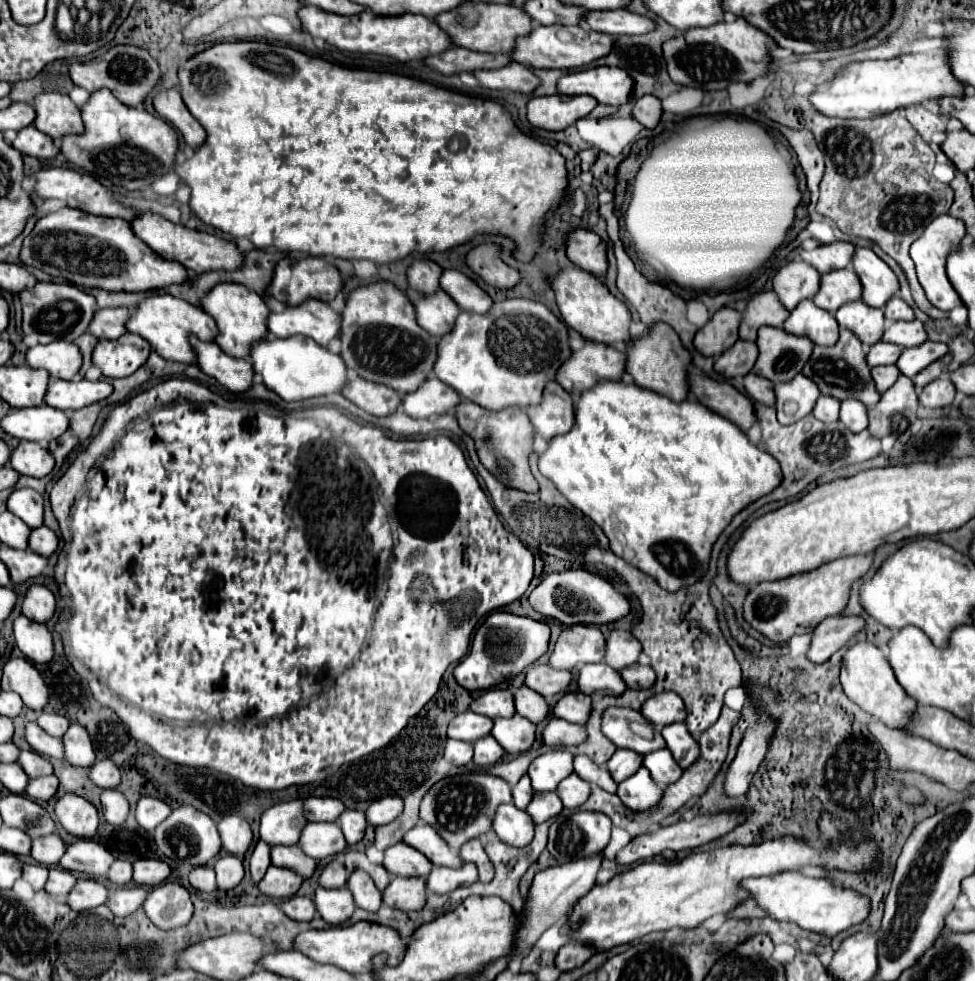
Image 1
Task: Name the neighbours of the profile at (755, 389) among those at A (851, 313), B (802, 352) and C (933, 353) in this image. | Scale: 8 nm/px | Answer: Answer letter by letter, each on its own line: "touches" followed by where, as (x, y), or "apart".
A: apart
B: touches (763, 376)
C: apart

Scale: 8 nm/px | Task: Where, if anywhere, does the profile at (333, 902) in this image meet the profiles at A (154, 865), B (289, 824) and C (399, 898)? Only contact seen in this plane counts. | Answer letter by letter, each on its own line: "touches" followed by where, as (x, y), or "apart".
A: apart
B: apart
C: apart

